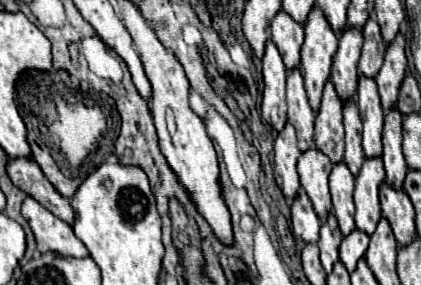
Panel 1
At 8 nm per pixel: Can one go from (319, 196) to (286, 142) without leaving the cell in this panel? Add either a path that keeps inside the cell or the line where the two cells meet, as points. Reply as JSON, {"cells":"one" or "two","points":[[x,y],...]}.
{"cells":"two","points":[[300,190],[300,177],[298,174],[297,163],[299,157],[302,154]]}

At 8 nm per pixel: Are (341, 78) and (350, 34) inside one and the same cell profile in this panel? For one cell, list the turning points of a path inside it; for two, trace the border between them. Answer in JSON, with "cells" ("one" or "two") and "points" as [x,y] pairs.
{"cells":"one","points":[[342,78],[342,61]]}

